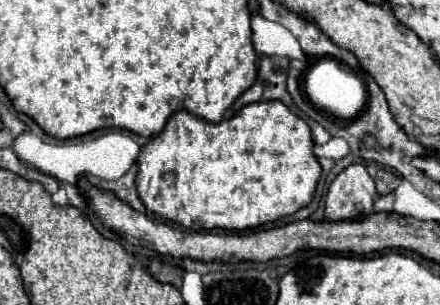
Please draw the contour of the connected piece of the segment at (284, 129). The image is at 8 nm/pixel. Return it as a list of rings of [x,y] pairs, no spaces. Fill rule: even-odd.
[[[281,101],[245,105],[241,113],[219,123],[203,121],[185,109],[175,111],[165,129],[141,147],[137,165],[139,173],[135,185],[143,205],[155,215],[193,231],[243,231],[293,215],[311,203],[315,185],[321,177],[321,165],[313,155],[309,125],[293,115]]]

